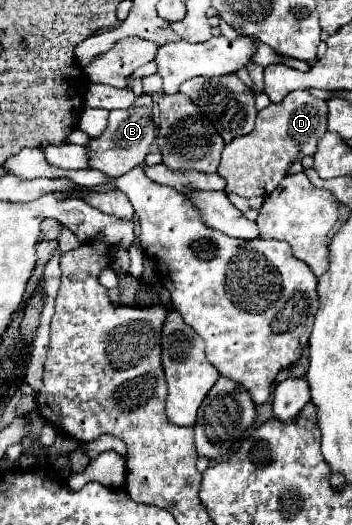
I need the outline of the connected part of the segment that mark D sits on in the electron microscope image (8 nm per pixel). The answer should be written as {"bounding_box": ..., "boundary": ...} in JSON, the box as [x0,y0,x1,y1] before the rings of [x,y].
{"bounding_box":[217,90,327,198],"boundary":[[[305,90],[289,92],[279,104],[269,104],[257,116],[253,132],[245,138],[235,138],[225,144],[221,154],[221,164],[217,174],[227,182],[225,194],[237,194],[241,198],[267,196],[279,182],[287,176],[287,170],[293,162],[299,162],[303,156],[313,156],[317,150],[317,140],[327,132],[327,102],[313,98]]]}

